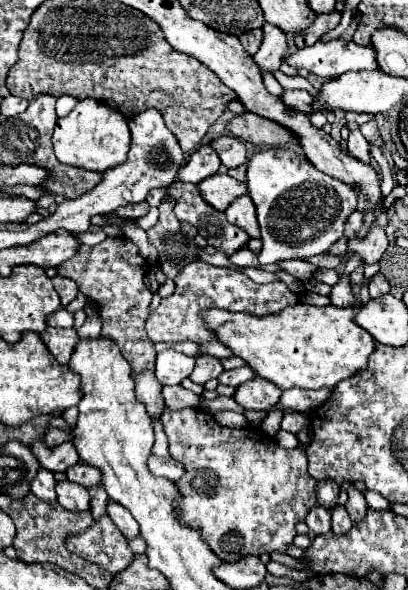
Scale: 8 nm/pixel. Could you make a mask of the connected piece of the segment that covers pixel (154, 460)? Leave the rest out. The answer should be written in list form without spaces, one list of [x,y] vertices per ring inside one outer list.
[[[152,418],[156,442],[154,442],[152,454],[148,458],[148,468],[154,476],[164,476],[168,480],[180,480],[184,476],[184,466],[168,454],[168,440],[166,440],[164,432],[160,430],[160,424],[162,424],[160,420]]]

